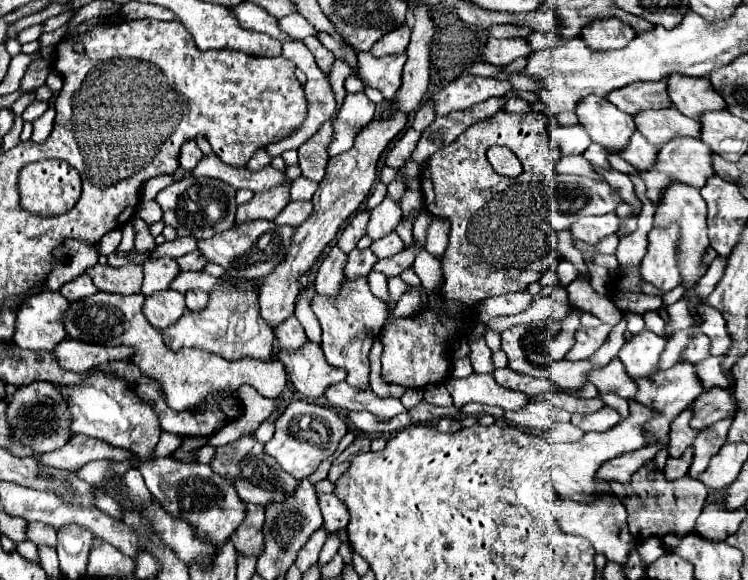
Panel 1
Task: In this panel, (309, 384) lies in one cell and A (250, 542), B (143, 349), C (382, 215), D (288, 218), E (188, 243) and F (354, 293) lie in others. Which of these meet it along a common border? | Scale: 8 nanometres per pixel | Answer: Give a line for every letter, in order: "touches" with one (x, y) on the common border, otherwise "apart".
A: apart
B: touches (284, 366)
C: apart
D: apart
E: apart
F: touches (331, 364)

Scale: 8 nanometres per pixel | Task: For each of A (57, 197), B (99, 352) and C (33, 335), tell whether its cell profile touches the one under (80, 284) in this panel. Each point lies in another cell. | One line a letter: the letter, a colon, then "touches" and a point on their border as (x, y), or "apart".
A: apart
B: apart
C: touches (63, 297)

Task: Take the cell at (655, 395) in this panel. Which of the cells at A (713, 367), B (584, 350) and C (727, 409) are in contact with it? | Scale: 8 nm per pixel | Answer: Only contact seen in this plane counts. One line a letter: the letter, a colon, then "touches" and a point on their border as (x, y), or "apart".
A: touches (699, 378)
B: apart
C: touches (695, 399)

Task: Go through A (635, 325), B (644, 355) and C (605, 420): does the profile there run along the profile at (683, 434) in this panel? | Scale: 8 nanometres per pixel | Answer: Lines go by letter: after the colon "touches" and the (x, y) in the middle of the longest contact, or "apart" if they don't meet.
A: apart
B: apart
C: apart

